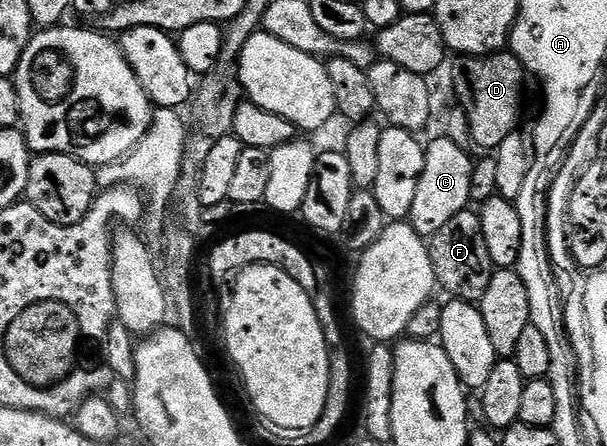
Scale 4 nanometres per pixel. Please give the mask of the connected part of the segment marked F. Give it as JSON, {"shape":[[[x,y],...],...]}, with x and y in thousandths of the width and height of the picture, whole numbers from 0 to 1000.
{"shape":[[[768,471],[750,480],[723,525],[705,540],[710,596],[720,617],[722,639],[735,646],[741,666],[789,677],[796,659],[802,659],[802,639],[815,608],[809,587],[809,570],[802,563],[802,543],[796,536],[796,507],[791,482],[784,473]]]}

